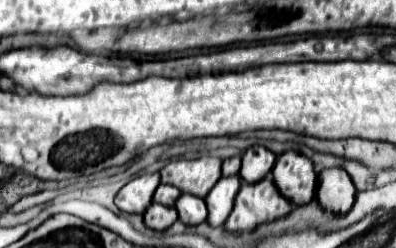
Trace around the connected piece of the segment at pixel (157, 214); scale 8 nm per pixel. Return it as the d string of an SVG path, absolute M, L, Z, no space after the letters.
M153 203L143 213L143 221L153 231L165 231L165 229L169 229L177 221L177 211L173 207L165 207L165 205L155 205Z

